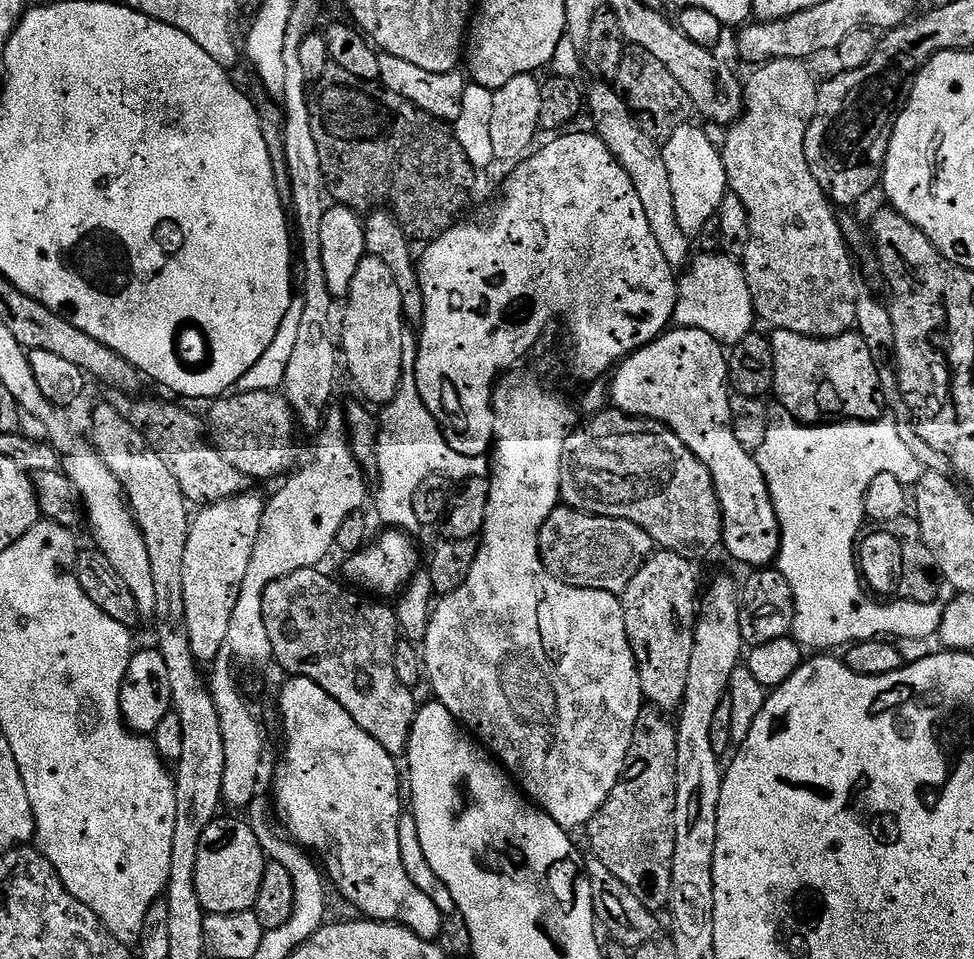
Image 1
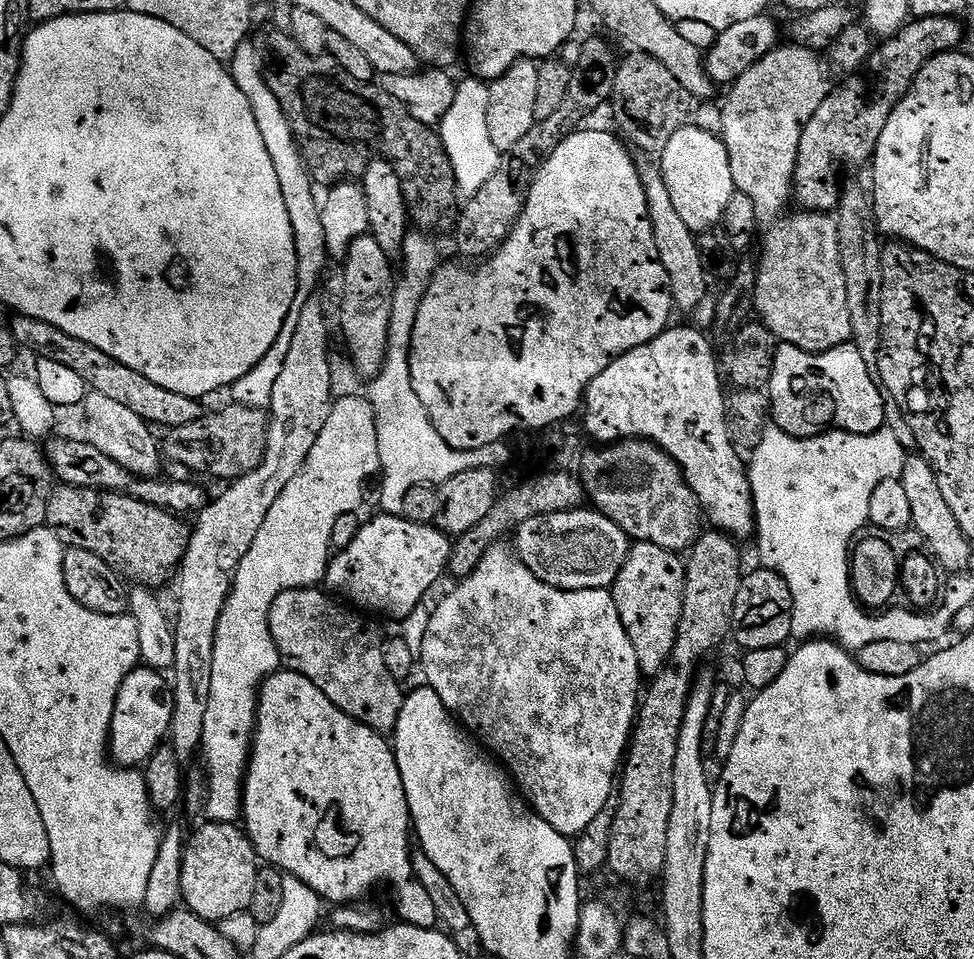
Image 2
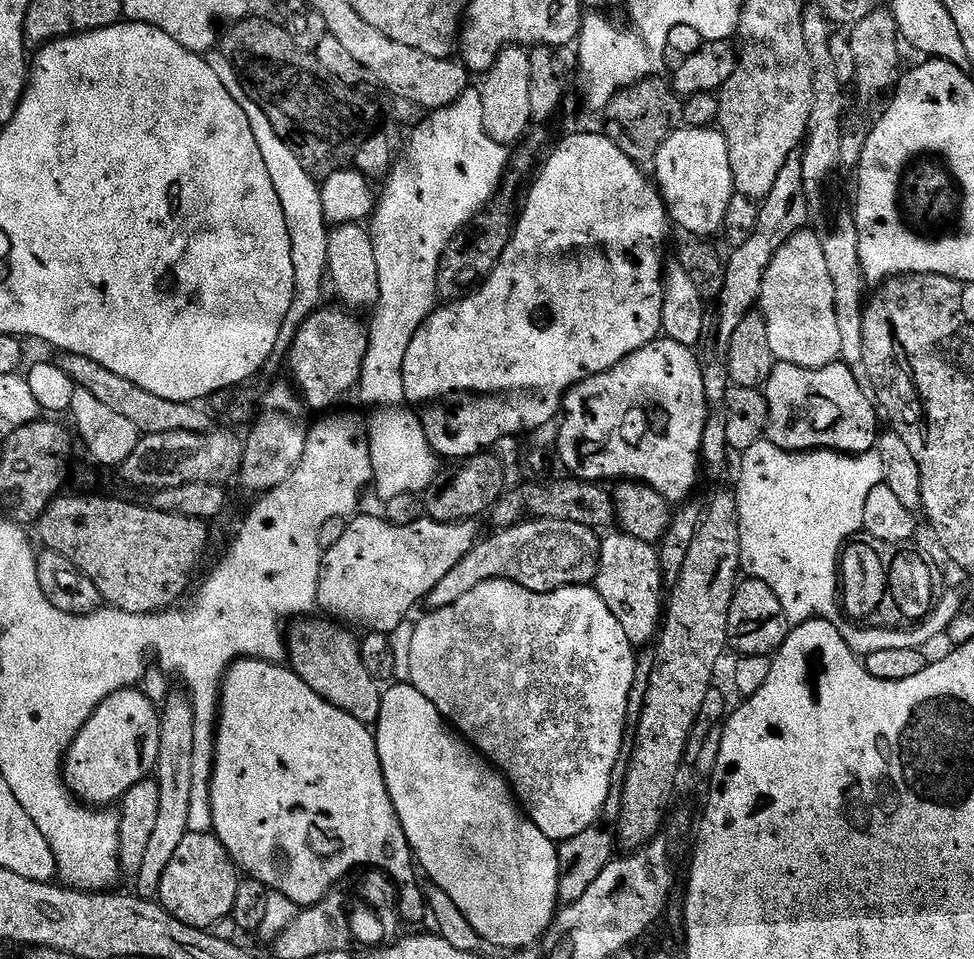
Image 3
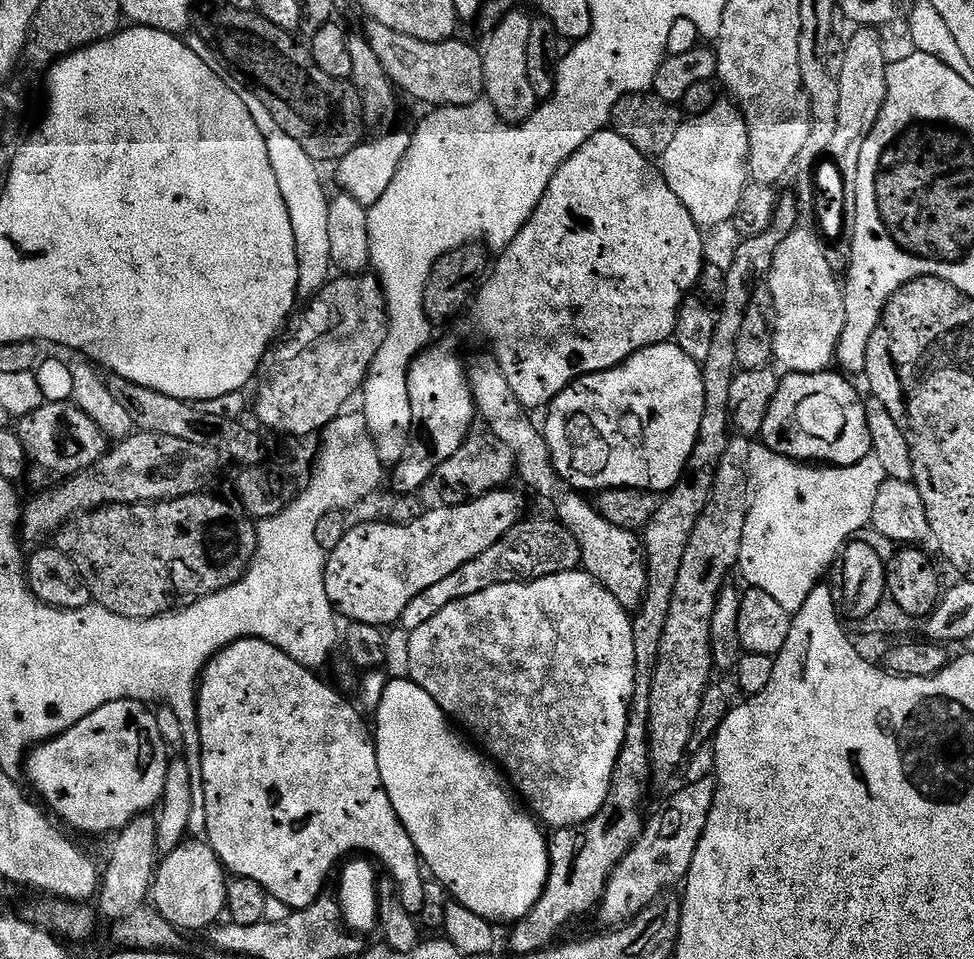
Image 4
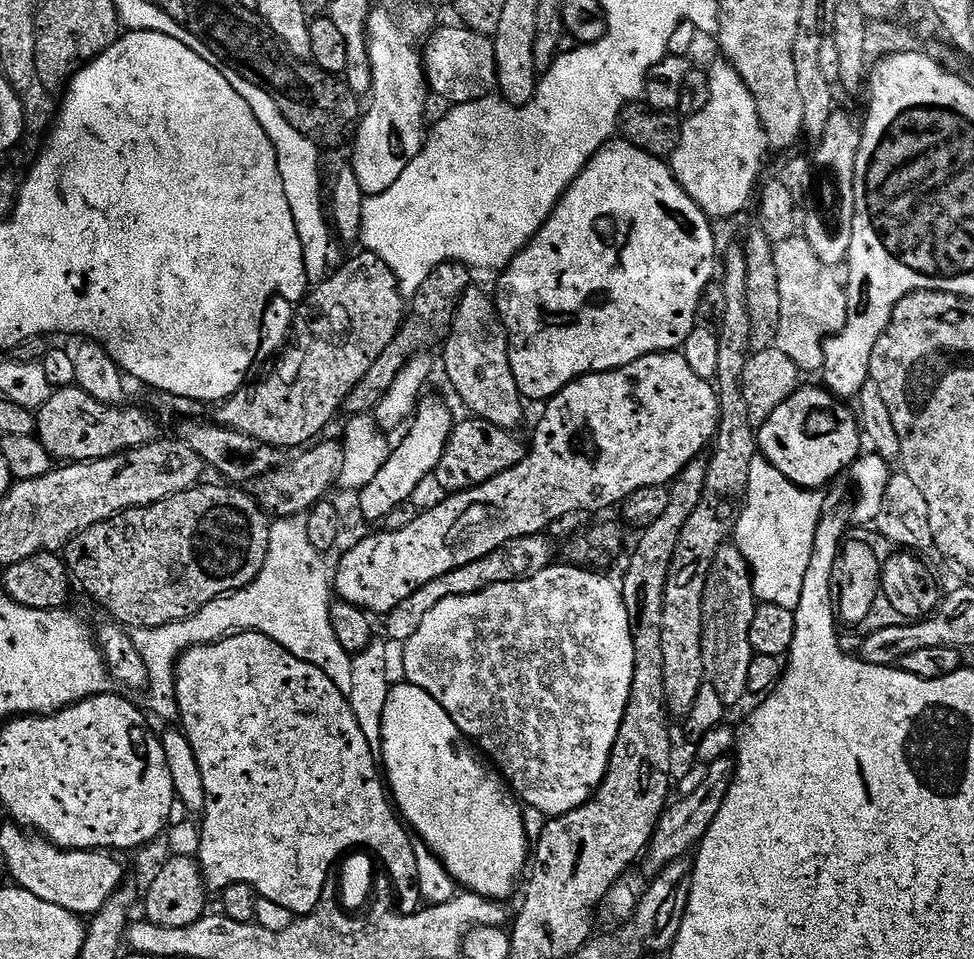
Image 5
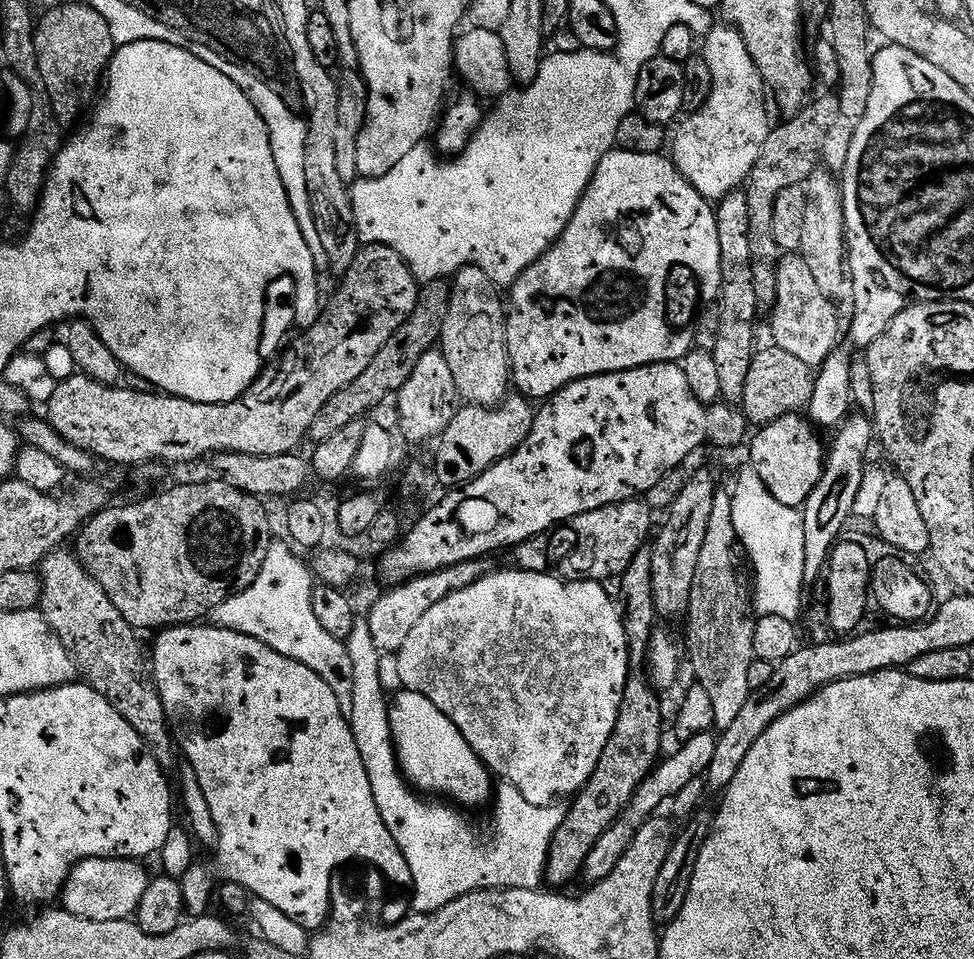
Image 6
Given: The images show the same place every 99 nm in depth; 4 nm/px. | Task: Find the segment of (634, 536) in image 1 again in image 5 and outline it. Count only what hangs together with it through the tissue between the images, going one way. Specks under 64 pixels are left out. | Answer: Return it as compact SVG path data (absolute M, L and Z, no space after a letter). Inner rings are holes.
M544 534L514 538L510 542L498 546L498 550L490 550L490 554L486 554L486 558L466 562L466 566L458 566L458 570L450 570L450 574L442 574L442 578L434 578L434 582L426 582L426 586L422 586L422 590L414 590L414 594L410 594L410 598L406 598L406 602L398 602L398 606L394 606L394 610L387 613L385 620L388 621L384 624L385 630L388 631L387 639L389 641L397 640L397 642L410 639L414 630L418 630L418 626L422 626L422 618L426 618L426 614L430 614L430 610L434 610L434 606L438 606L438 602L443 602L446 598L478 594L490 586L498 586L515 580L528 580L534 574L546 570L554 560L552 544L547 540L548 538Z

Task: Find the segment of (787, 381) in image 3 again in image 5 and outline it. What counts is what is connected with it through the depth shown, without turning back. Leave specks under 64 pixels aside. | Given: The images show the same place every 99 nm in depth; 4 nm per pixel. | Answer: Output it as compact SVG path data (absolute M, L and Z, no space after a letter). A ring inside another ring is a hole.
M797 388L766 422L758 428L758 452L768 459L783 476L797 487L805 490L824 490L824 487L831 482L835 476L840 476L844 471L851 469L861 459L860 444L862 448L862 433L858 423L858 416L855 411L848 409L845 401L835 397L827 388Z

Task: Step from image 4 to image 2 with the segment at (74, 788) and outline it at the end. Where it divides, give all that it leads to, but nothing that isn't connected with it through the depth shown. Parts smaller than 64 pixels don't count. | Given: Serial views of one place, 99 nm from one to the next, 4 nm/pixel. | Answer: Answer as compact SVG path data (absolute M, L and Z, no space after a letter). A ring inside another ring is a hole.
M137 666L122 682L116 695L110 733L110 756L120 766L143 766L154 750L165 743L172 727L172 689L164 681L165 673L147 666Z

